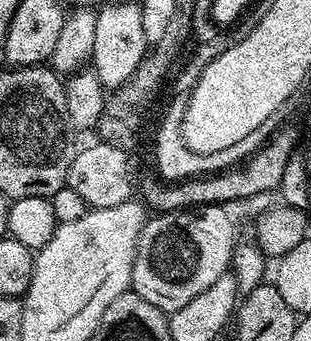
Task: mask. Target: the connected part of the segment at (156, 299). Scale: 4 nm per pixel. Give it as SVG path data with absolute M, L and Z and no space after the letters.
M221 204L154 214L147 219L138 239L132 291L167 314L188 306L196 294L208 290L216 278L227 275L234 262L234 220Z

